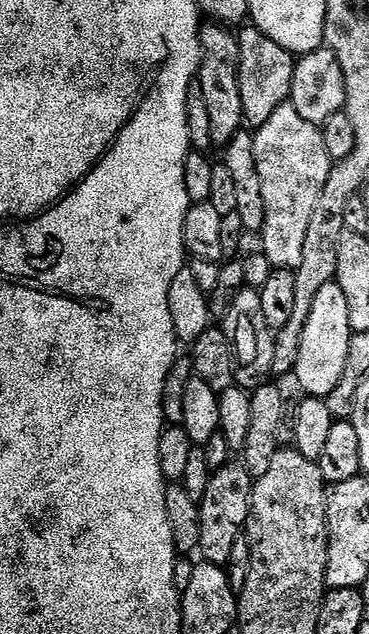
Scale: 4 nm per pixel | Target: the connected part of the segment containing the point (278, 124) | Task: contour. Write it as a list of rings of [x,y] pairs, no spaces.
[[[291,103],[279,106],[261,128],[253,132],[255,142],[255,170],[259,170],[259,183],[263,185],[265,221],[259,233],[260,251],[272,269],[296,270],[303,262],[303,242],[315,202],[327,186],[335,161],[328,156],[324,134],[316,124],[302,118]]]

